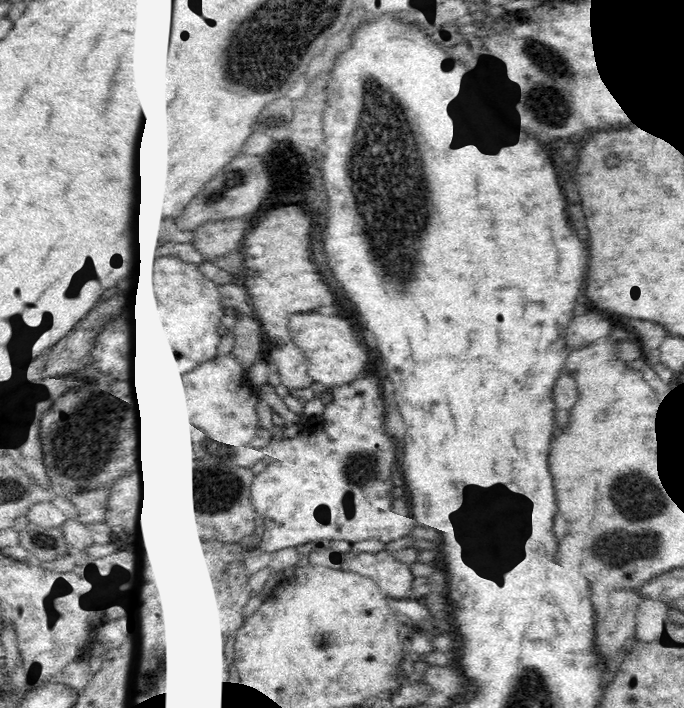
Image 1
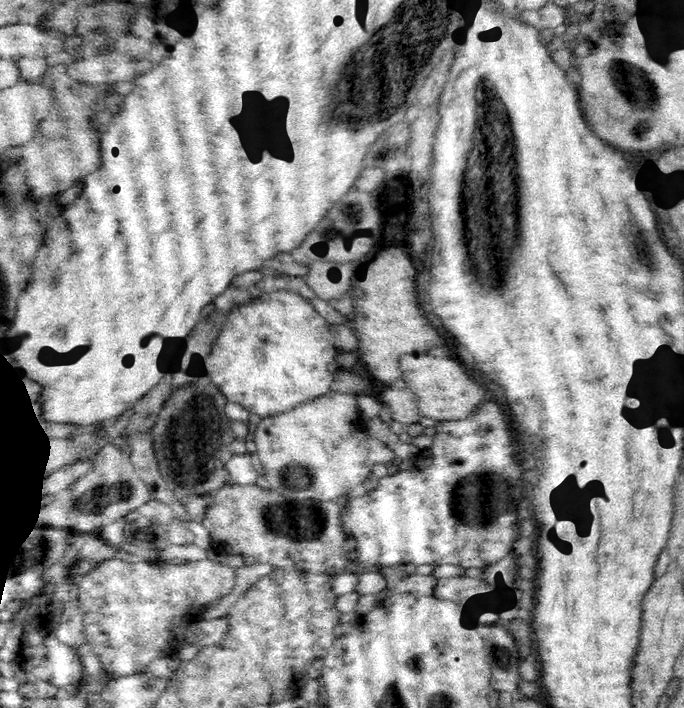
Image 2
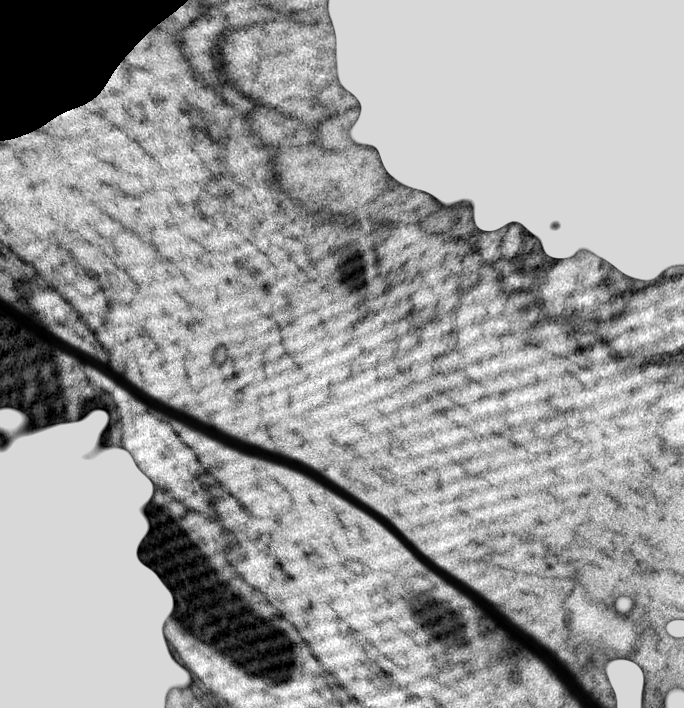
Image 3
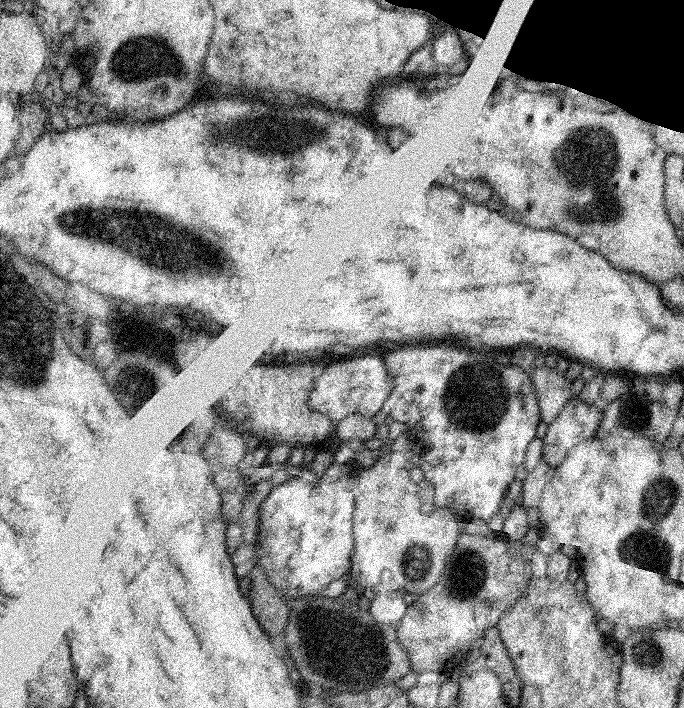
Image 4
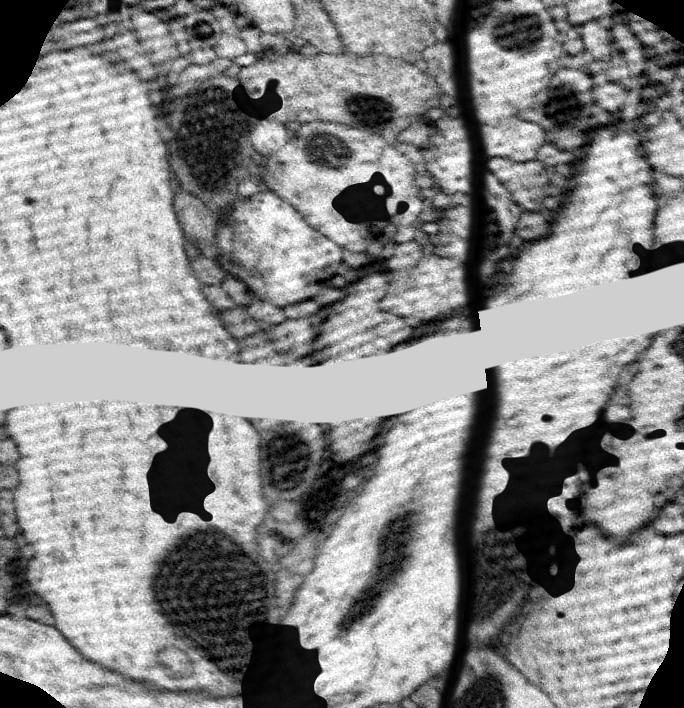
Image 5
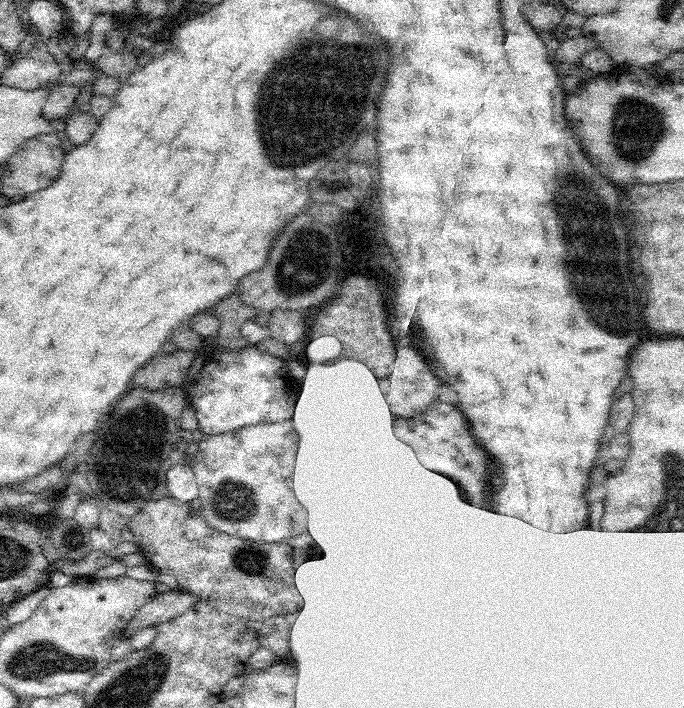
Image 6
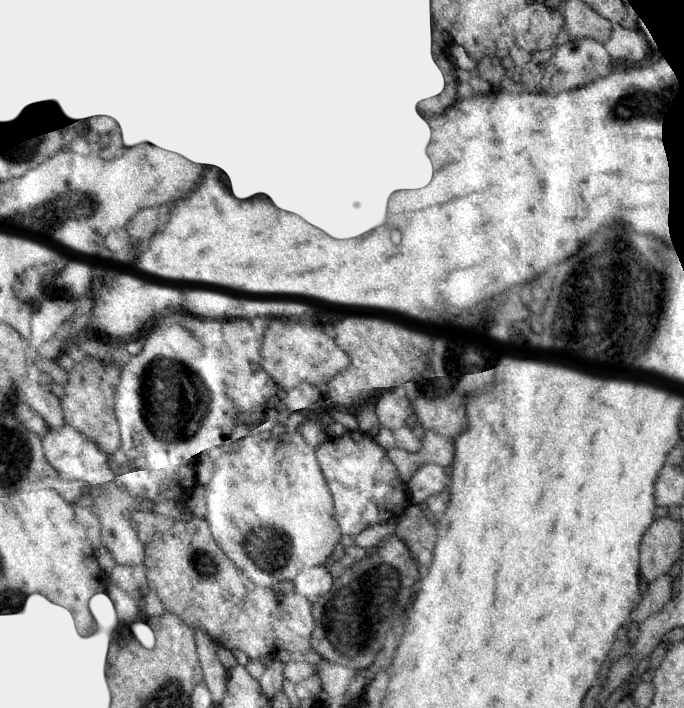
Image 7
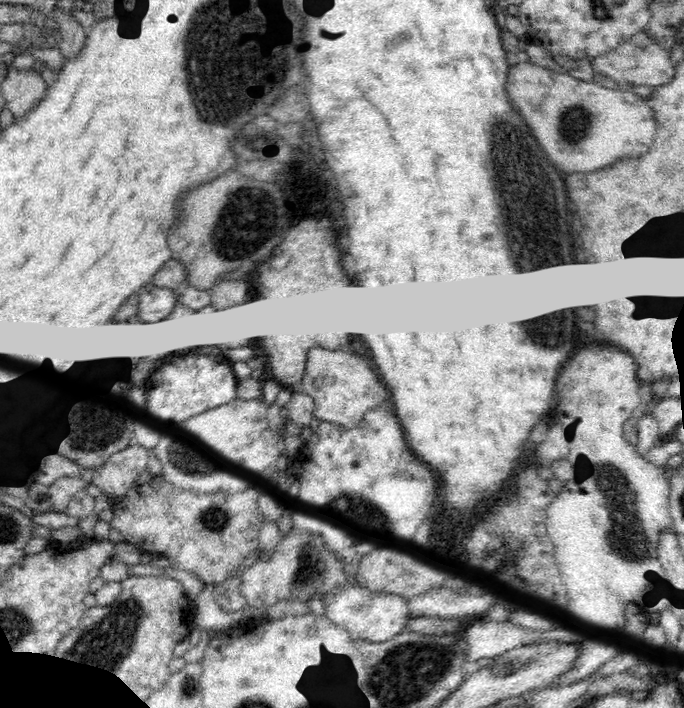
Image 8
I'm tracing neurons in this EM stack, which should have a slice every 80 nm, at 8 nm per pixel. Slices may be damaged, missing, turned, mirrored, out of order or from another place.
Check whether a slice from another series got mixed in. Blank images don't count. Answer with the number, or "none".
3

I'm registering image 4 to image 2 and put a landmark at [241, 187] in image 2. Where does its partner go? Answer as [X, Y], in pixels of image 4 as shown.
[131, 509]

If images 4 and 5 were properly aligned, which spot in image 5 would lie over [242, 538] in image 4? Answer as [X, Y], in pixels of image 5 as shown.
[221, 294]

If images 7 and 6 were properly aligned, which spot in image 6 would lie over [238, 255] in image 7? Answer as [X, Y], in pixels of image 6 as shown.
[544, 357]

